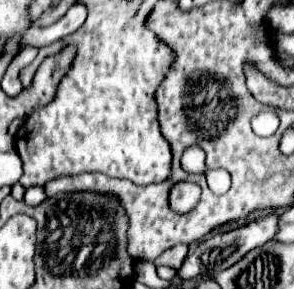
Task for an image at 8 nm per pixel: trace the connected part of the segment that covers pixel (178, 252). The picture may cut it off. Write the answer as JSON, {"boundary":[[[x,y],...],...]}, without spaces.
{"boundary":[[[175,245],[175,247],[167,249],[163,255],[159,255],[155,259],[155,265],[167,265],[167,267],[179,269],[183,259],[187,257],[187,251],[189,251],[189,245]]]}

